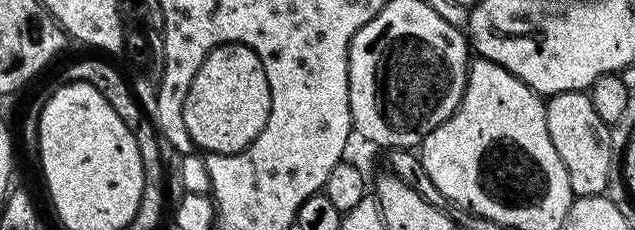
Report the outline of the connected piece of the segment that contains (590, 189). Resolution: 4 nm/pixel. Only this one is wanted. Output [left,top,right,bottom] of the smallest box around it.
[545,91,617,197]

